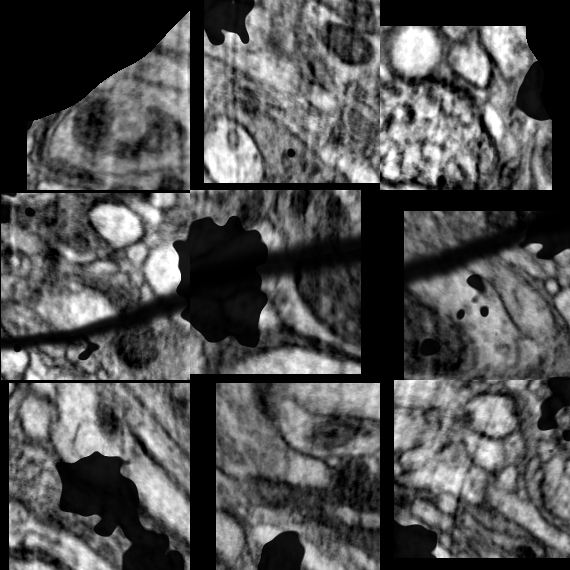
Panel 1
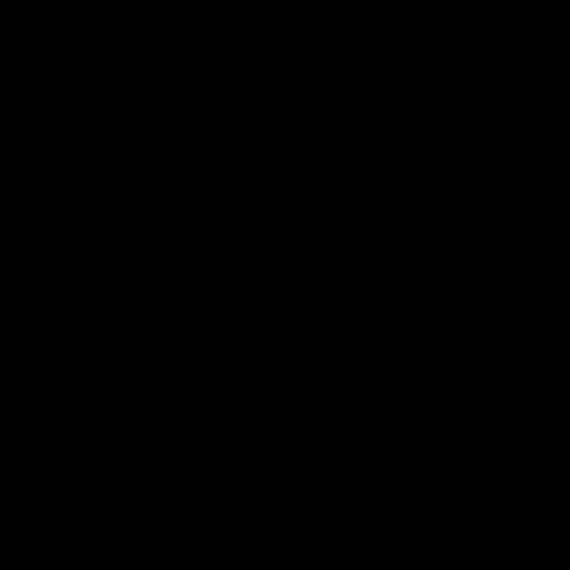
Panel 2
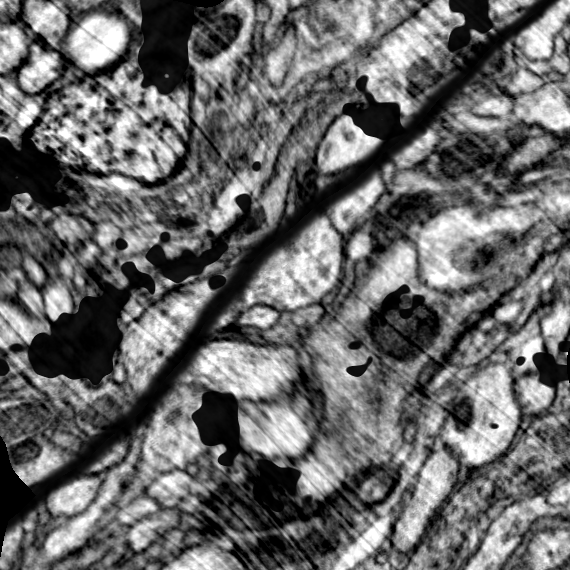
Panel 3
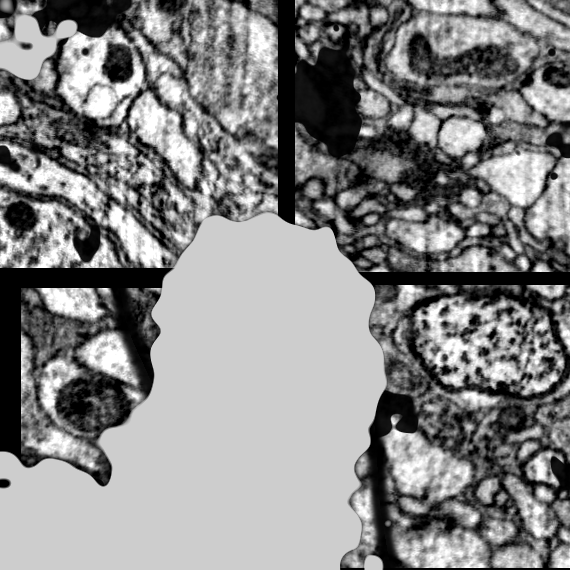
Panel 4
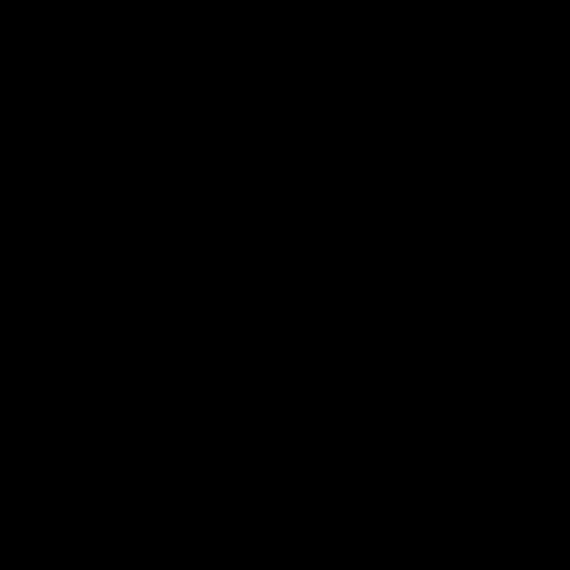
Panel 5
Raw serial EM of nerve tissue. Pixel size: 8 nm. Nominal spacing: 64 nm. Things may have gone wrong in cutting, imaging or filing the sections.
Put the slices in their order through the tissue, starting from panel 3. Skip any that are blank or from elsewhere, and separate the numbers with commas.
3, 1, 4

